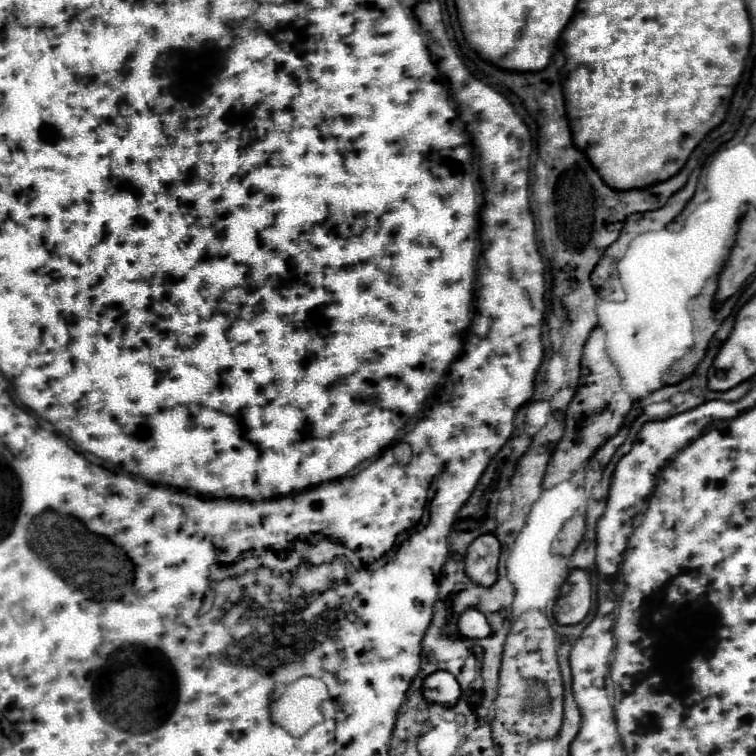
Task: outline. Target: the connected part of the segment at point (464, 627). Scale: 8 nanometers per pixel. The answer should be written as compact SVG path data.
M467 609L465 613L461 613L461 617L457 621L457 631L465 639L471 639L471 637L481 639L481 637L487 637L491 633L485 615L477 609Z

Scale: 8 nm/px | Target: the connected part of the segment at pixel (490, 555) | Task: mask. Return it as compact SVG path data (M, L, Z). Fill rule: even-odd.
M481 535L477 537L465 557L465 573L471 581L489 587L497 579L497 561L499 561L501 545L495 535Z

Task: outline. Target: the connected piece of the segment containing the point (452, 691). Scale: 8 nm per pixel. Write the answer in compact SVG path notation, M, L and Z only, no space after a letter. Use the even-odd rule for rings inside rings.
M435 671L425 679L423 695L429 703L449 707L457 703L457 699L461 697L461 689L449 671Z

